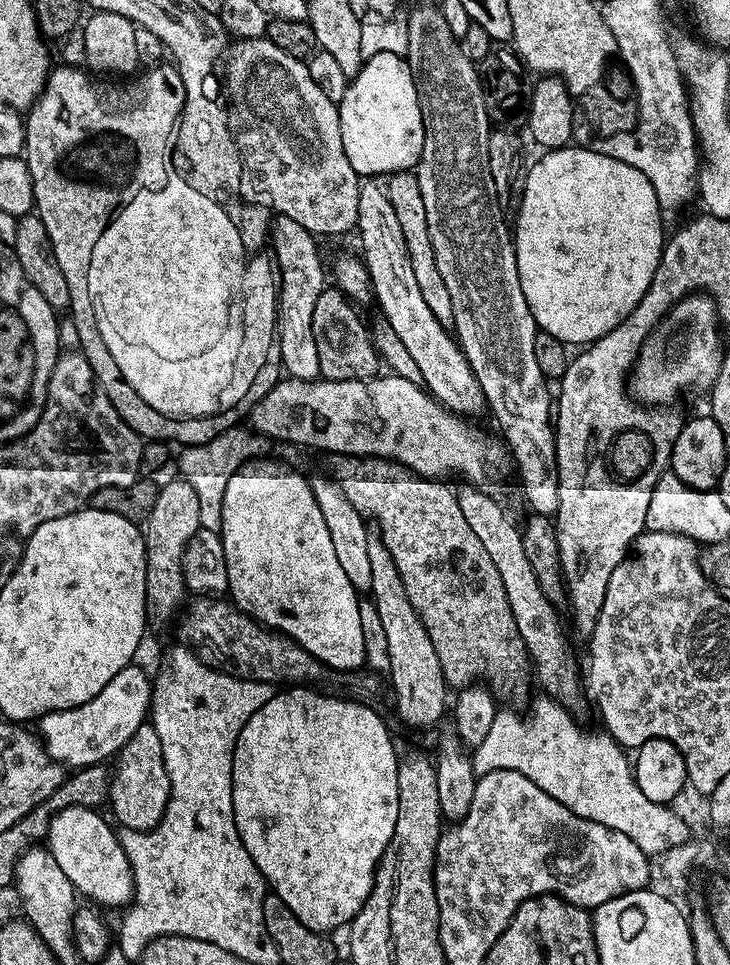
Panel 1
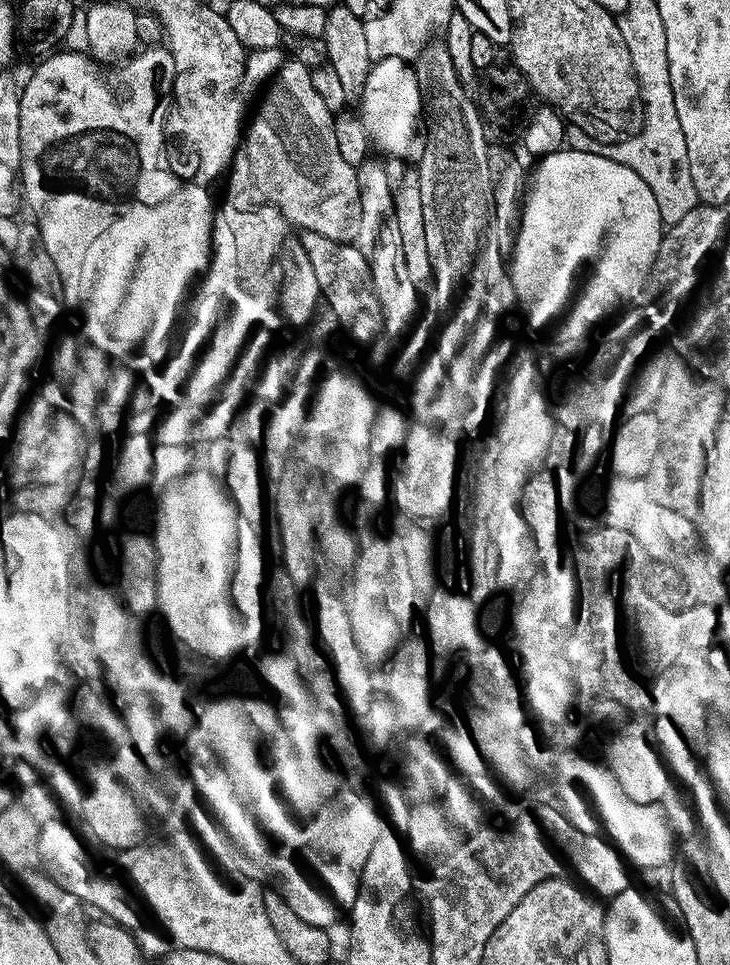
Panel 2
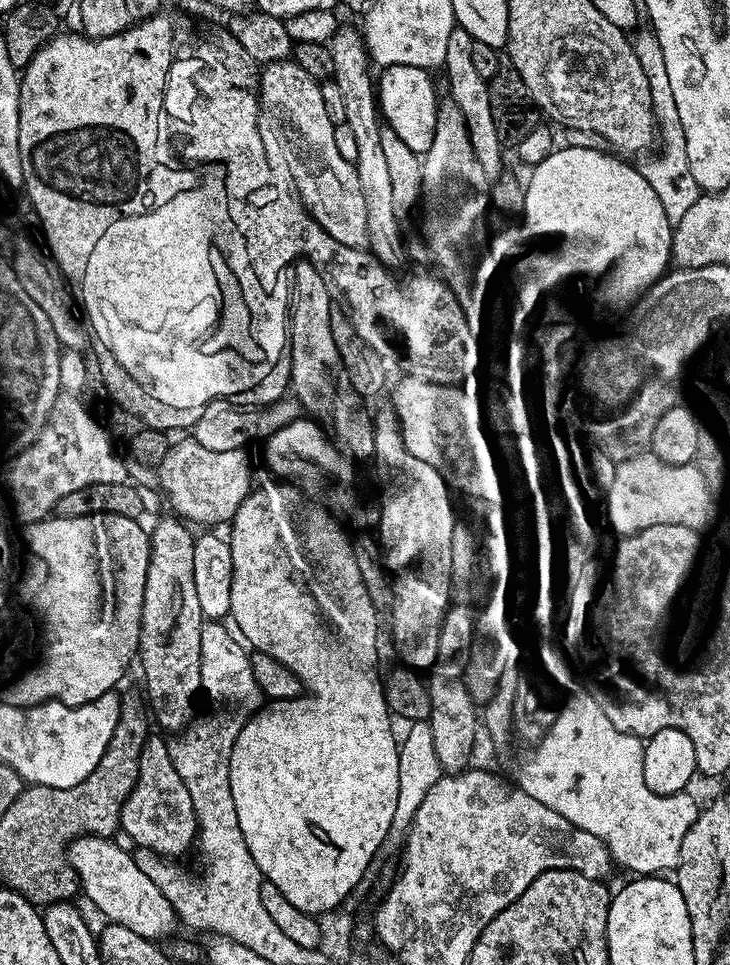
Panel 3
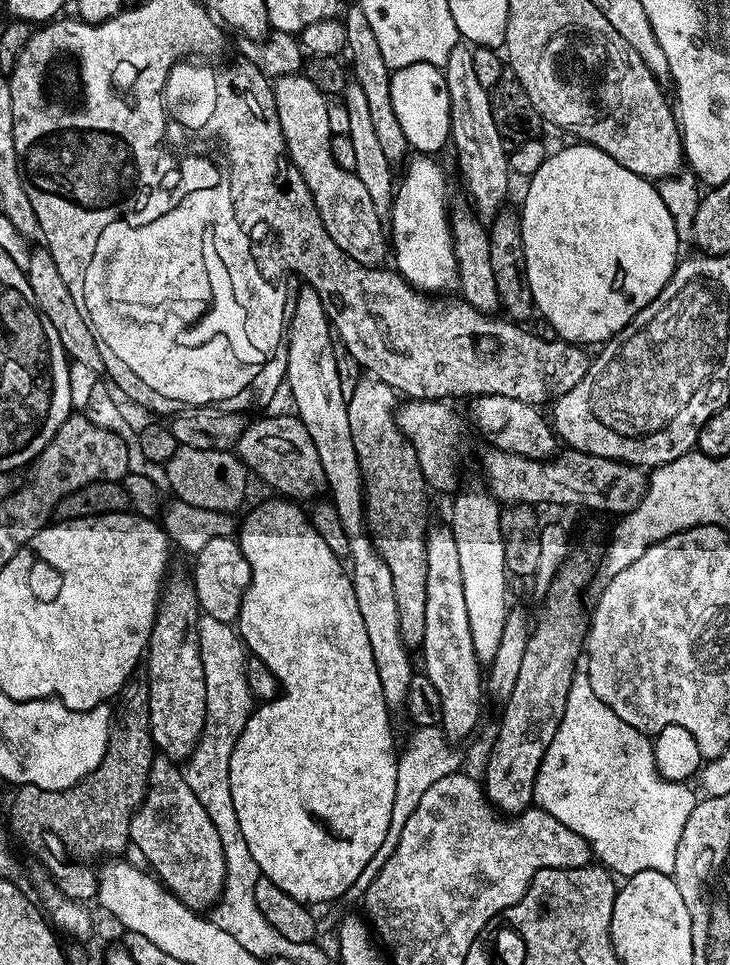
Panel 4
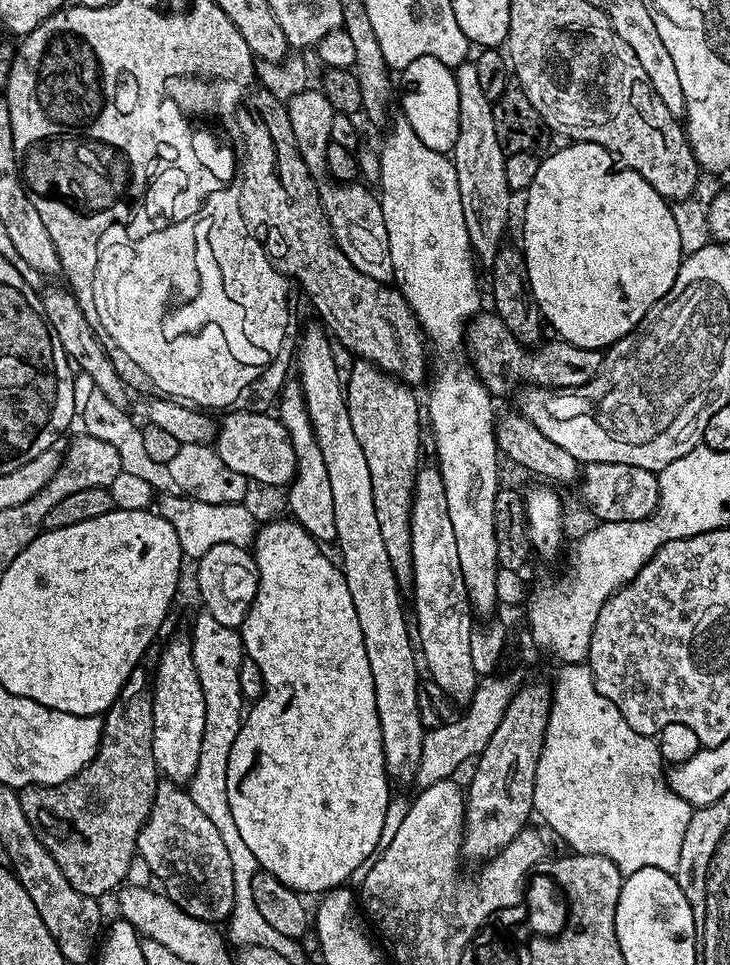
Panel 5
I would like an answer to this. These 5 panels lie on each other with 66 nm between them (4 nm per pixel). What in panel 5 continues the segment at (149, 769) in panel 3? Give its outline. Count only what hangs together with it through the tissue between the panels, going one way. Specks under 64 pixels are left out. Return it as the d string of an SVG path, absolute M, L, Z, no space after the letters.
M165 778L157 783L150 814L140 827L140 833L136 839L136 850L139 859L141 861L144 859L145 866L164 883L162 885L164 895L174 901L186 914L190 914L190 918L198 918L202 922L216 926L227 921L232 915L234 865L230 862L226 842L222 842L222 834L218 834L214 822L210 822L210 818L206 818L206 814L202 814L202 810L194 806L191 791Z

